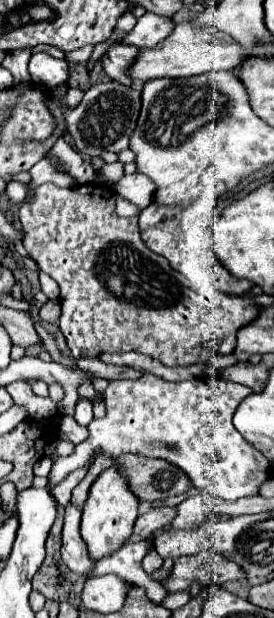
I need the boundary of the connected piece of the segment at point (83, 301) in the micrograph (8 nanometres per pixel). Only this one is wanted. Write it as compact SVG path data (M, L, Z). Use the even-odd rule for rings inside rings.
M46 183L36 189L30 205L20 207L18 215L24 233L24 249L38 263L40 271L48 273L60 287L60 331L66 337L74 361L82 357L100 357L102 353L138 351L168 367L206 363L208 359L230 355L236 345L236 331L258 315L256 303L248 297L226 295L216 289L192 291L184 287L184 279L170 269L168 261L144 245L138 233L138 219L118 217L114 213L114 193L110 189L98 185L62 189ZM106 201L112 201L112 213L108 213Z

